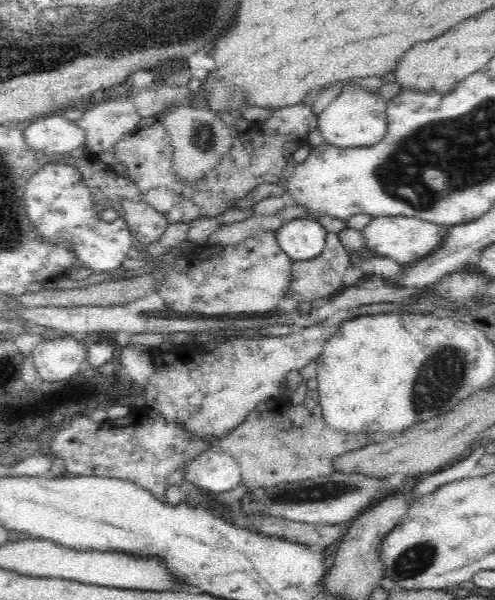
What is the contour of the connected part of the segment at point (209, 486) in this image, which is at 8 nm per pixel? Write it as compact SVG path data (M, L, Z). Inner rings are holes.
M217 447L207 448L183 466L185 480L208 493L222 493L241 483L239 463Z

